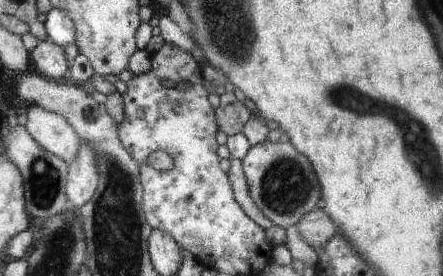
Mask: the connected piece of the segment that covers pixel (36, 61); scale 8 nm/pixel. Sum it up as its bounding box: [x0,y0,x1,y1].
[30,41,70,81]

